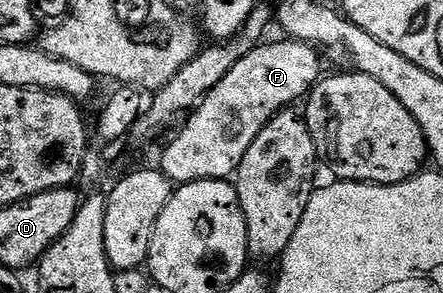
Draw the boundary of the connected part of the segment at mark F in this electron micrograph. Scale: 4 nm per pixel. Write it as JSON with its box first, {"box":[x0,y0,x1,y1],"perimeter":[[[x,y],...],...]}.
{"box":[159,38,322,186],"perimeter":[[[292,38],[280,39],[274,44],[262,42],[255,50],[251,50],[251,54],[239,58],[239,62],[235,62],[235,66],[227,70],[227,78],[223,78],[223,82],[219,82],[219,86],[215,86],[215,90],[211,90],[211,94],[207,94],[176,129],[177,137],[166,146],[165,153],[161,156],[161,164],[159,163],[160,172],[168,180],[172,180],[174,185],[180,186],[200,180],[229,180],[236,173],[239,162],[243,162],[243,154],[251,150],[251,142],[259,138],[269,119],[286,106],[293,106],[297,99],[300,101],[308,97],[317,81],[322,79],[322,53],[314,45]]]}

